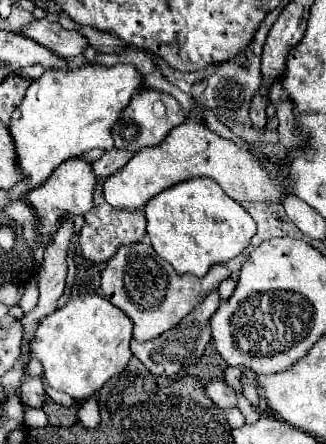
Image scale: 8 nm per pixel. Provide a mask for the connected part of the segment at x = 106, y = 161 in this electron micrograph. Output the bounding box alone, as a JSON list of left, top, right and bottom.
[92,148,134,178]

